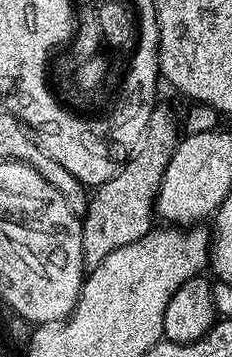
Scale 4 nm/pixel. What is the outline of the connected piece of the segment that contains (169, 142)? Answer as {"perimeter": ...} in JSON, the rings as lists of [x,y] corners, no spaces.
{"perimeter":[[[162,106],[152,108],[143,139],[124,162],[123,169],[112,180],[98,185],[90,193],[87,213],[81,217],[84,265],[100,264],[105,258],[109,258],[109,254],[113,254],[113,250],[121,250],[121,246],[129,246],[129,242],[137,242],[146,232],[152,231],[151,219],[156,219],[157,216],[155,199],[161,178],[180,139],[181,128],[179,132],[170,110]]]}

